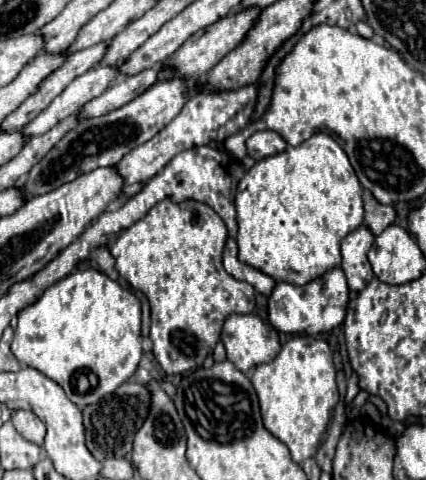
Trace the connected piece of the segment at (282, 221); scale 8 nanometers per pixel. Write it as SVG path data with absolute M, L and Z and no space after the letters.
M315 133L297 147L287 147L285 153L265 157L255 163L239 181L237 205L238 258L243 263L263 271L277 283L307 285L325 271L341 263L341 239L363 223L363 187L339 143L327 133Z

